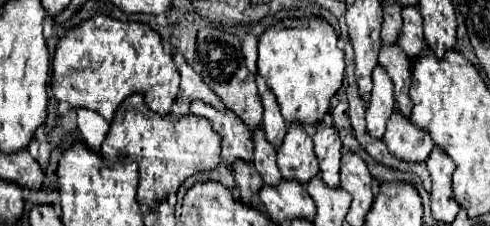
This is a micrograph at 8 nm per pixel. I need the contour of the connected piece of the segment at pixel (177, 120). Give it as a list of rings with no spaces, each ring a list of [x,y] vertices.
[[[134,93],[118,107],[102,143],[102,155],[106,161],[138,161],[138,201],[154,207],[170,193],[176,193],[188,175],[214,169],[220,163],[220,135],[206,117],[192,113],[188,117],[172,117],[172,113],[160,117],[146,107],[142,93]]]

